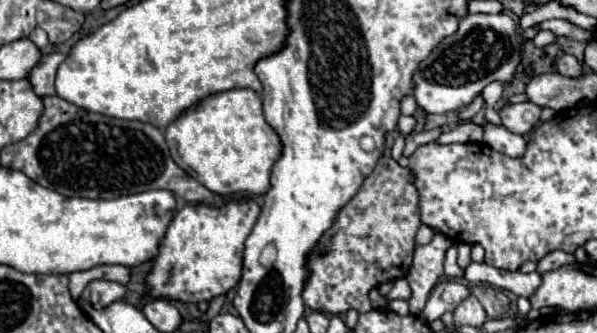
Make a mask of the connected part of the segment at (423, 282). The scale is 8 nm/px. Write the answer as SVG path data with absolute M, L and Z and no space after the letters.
M435 233L433 241L423 247L415 247L413 265L407 273L407 283L413 291L409 307L413 315L419 315L425 307L425 301L435 287L437 279L443 275L443 261L447 249L453 245L453 241L447 235Z

